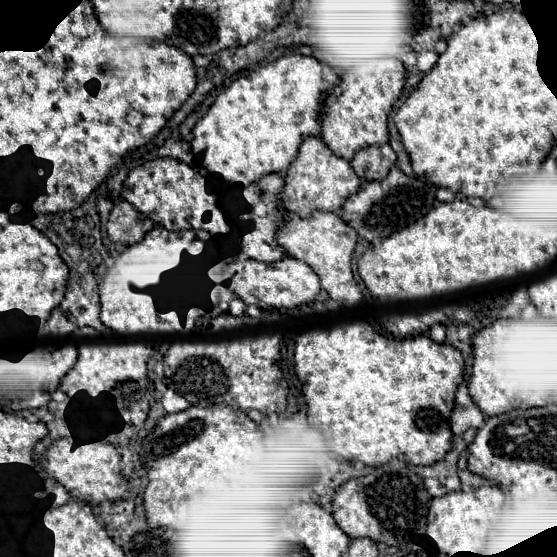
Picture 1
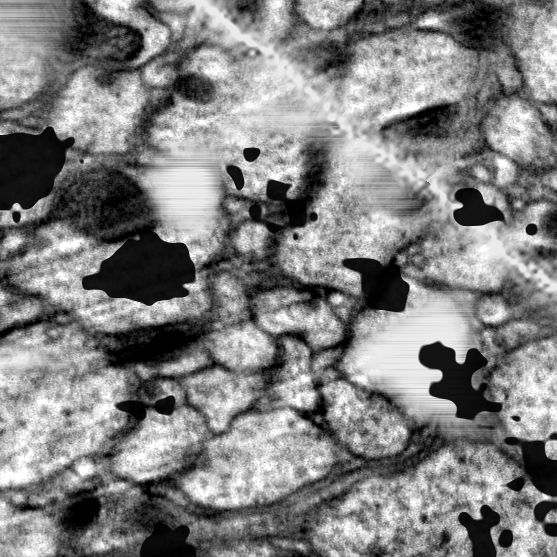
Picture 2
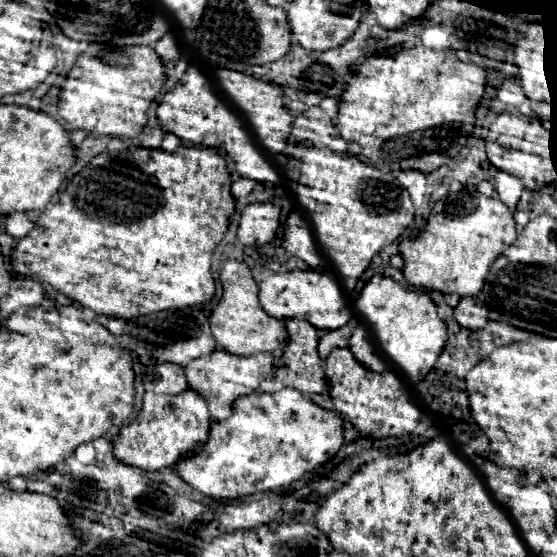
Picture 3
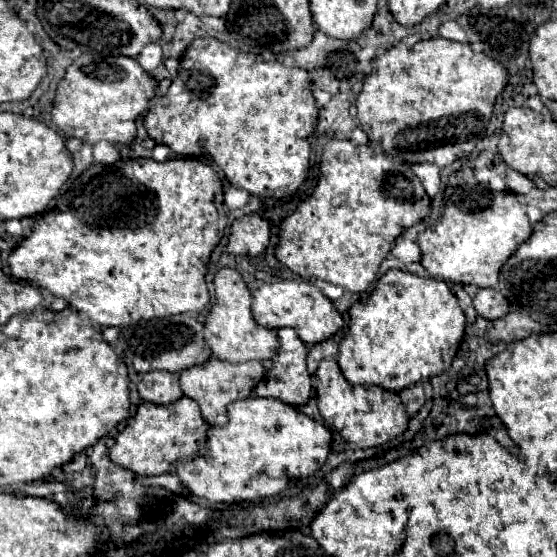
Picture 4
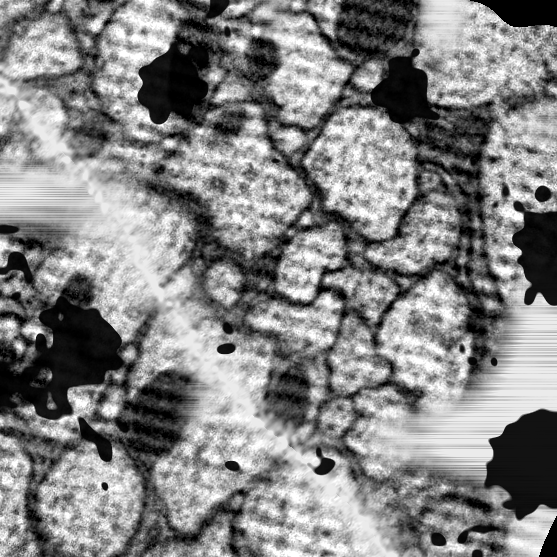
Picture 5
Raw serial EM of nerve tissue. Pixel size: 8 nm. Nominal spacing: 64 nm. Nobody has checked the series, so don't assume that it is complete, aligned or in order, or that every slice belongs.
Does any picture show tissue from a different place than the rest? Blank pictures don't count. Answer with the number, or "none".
none

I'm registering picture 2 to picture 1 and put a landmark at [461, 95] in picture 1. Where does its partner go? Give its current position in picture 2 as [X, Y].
[57, 423]

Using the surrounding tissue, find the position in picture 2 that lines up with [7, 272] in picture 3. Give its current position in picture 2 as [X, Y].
[10, 286]

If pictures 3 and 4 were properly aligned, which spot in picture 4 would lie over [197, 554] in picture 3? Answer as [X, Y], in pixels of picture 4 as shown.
[192, 556]

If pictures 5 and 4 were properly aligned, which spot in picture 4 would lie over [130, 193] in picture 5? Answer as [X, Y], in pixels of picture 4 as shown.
[307, 121]

